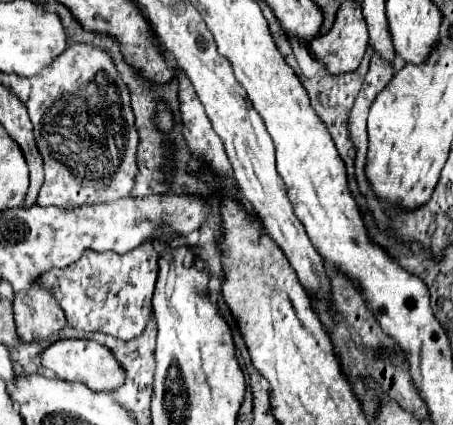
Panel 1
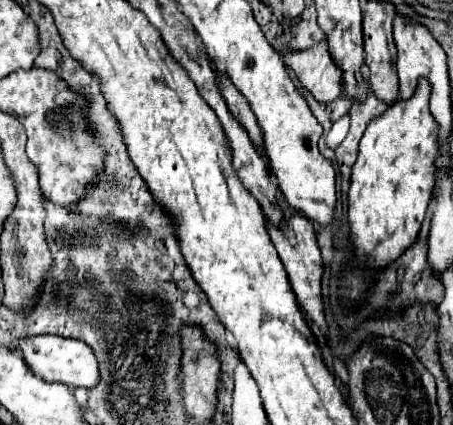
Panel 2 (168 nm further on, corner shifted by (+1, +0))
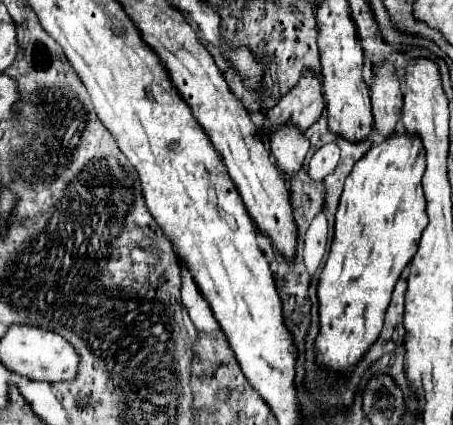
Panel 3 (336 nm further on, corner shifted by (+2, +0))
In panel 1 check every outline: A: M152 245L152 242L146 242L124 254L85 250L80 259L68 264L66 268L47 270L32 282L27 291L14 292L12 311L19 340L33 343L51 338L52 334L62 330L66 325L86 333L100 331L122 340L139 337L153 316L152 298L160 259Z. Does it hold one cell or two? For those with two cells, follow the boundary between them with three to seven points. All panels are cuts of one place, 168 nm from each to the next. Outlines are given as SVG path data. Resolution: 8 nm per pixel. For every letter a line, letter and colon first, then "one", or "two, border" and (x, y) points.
A: two, border (39, 278), (38, 283), (50, 292), (63, 312), (67, 324)

